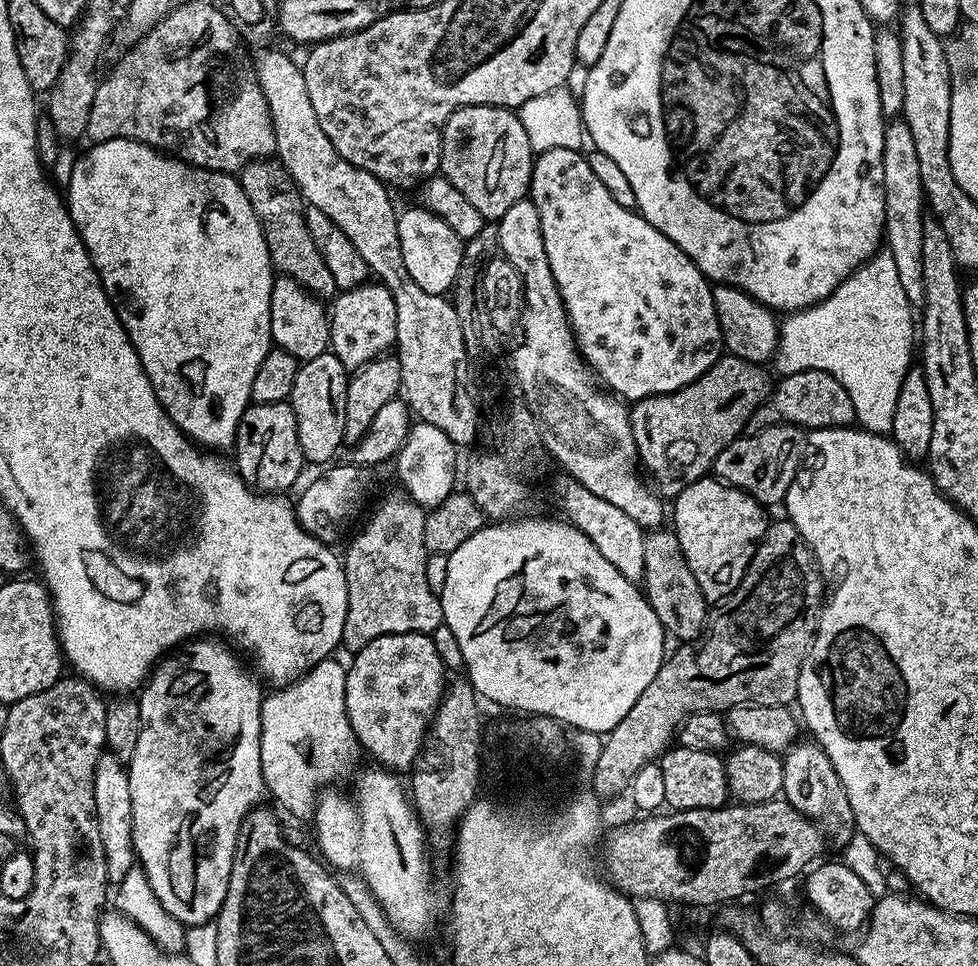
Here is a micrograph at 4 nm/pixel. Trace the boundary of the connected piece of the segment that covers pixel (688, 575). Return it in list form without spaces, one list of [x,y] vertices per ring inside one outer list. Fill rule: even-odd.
[[[660,528],[651,531],[646,537],[646,570],[644,571],[644,592],[648,602],[659,618],[659,622],[665,631],[672,637],[676,636],[680,642],[697,641],[705,631],[708,624],[708,601],[698,586],[698,580],[694,578],[693,571],[690,570],[689,563],[686,562],[685,555],[682,554],[681,544],[677,540],[675,531],[666,531]]]

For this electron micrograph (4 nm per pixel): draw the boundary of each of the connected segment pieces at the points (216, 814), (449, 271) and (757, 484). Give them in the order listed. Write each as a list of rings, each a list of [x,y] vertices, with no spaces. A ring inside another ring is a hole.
[[[220,638],[189,640],[183,646],[165,655],[164,659],[152,669],[146,683],[138,692],[141,710],[141,733],[138,737],[138,746],[135,747],[133,760],[126,765],[128,777],[130,778],[134,850],[136,851],[139,867],[143,868],[146,878],[150,882],[150,890],[154,890],[154,898],[158,898],[158,902],[162,902],[162,910],[166,910],[166,914],[170,914],[185,926],[215,921],[222,902],[226,898],[226,890],[230,882],[230,870],[232,864],[236,861],[236,844],[241,840],[240,824],[244,820],[244,815],[251,808],[257,807],[263,801],[260,799],[266,796],[262,763],[259,758],[261,681],[251,671],[248,673],[244,669],[243,662],[235,654],[237,655]]]
[[[423,206],[415,207],[408,208],[405,212],[403,209],[398,216],[398,234],[404,265],[406,270],[410,270],[410,278],[414,278],[414,282],[418,282],[422,290],[443,296],[456,283],[456,275],[464,263],[464,244],[454,234],[454,230],[450,230],[450,226],[442,222],[442,218]]]
[[[775,424],[758,434],[741,434],[718,454],[718,458],[714,458],[710,472],[731,488],[742,489],[762,506],[779,505],[790,490],[790,482],[794,482],[797,470],[802,467],[805,443],[805,429],[794,424]]]

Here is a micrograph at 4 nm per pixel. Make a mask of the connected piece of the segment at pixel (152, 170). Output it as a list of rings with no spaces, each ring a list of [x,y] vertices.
[[[107,140],[101,144],[93,143],[91,147],[85,156],[77,155],[74,170],[67,173],[66,203],[74,226],[90,254],[92,267],[96,269],[108,301],[120,313],[122,326],[166,414],[188,435],[188,439],[197,445],[208,450],[231,449],[236,443],[236,428],[252,399],[254,374],[258,374],[262,358],[266,358],[266,354],[274,347],[270,334],[270,290],[274,269],[268,253],[268,244],[264,240],[264,228],[256,219],[254,206],[250,206],[250,198],[246,198],[235,175],[212,172],[208,168],[196,168],[137,140]]]

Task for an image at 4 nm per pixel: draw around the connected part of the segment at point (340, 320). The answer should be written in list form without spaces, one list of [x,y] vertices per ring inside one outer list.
[[[365,282],[356,288],[343,289],[331,301],[331,304],[332,342],[330,350],[338,358],[338,362],[342,362],[344,368],[349,370],[364,368],[370,361],[379,360],[395,345],[396,307],[390,290],[383,284]]]

